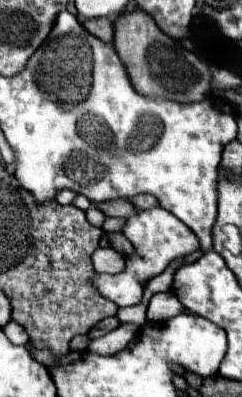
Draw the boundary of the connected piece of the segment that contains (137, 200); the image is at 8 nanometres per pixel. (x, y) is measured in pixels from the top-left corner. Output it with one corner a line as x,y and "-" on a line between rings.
134,195
134,197
130,197
130,199
132,199
132,203
134,203
134,207
136,207
138,211
158,205
158,201
156,201
152,195

